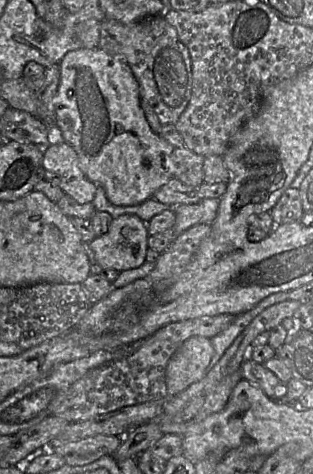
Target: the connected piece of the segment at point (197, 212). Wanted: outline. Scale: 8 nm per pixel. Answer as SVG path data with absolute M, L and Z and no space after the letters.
M201 199L196 204L183 204L171 207L175 212L172 227L173 241L187 229L198 224L212 224L215 220L220 199Z

